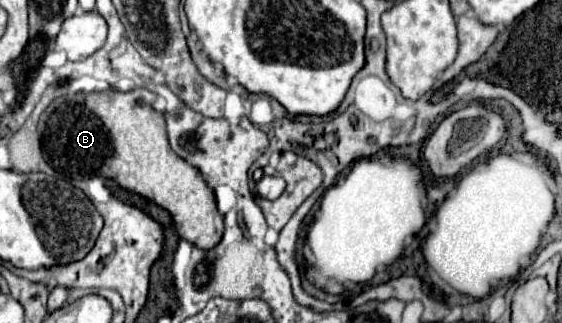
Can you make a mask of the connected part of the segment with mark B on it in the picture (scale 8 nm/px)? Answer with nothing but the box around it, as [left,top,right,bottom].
[38,88,224,250]

